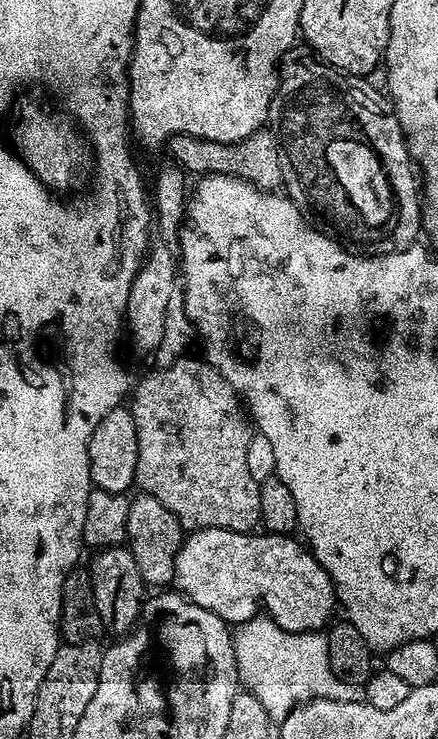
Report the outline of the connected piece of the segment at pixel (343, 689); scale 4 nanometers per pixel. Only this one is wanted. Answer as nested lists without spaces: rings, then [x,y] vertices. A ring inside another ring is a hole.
[[[271,618],[260,619],[250,619],[235,629],[236,673],[247,681],[248,687],[256,688],[273,715],[280,716],[305,700],[357,699],[357,685],[333,671],[328,657],[327,635],[319,631],[287,632]]]

